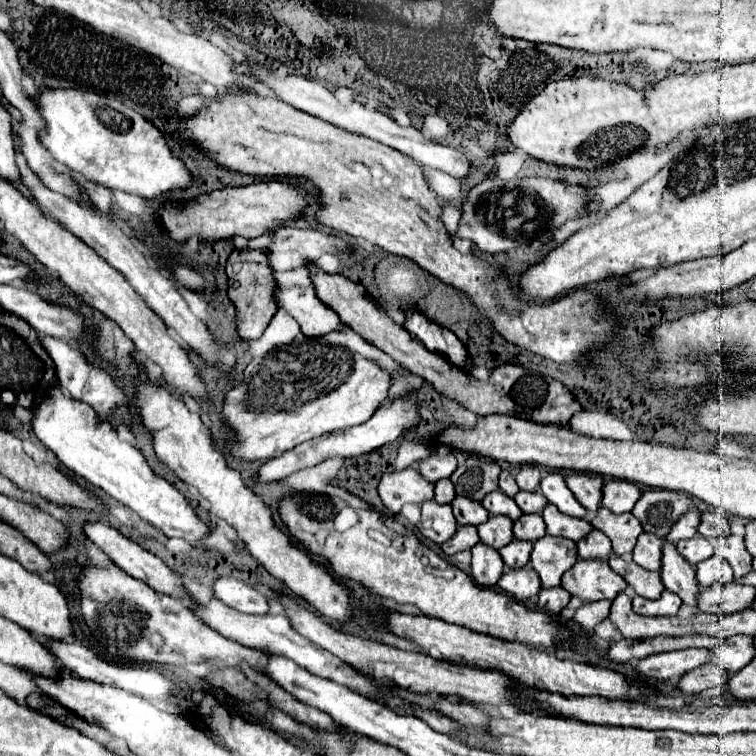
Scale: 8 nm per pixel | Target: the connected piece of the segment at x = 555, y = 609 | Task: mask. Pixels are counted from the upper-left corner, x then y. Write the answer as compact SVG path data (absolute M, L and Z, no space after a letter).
M550 587L550 589L540 589L538 593L538 607L552 613L552 615L558 615L570 601L570 593L564 589L564 587Z

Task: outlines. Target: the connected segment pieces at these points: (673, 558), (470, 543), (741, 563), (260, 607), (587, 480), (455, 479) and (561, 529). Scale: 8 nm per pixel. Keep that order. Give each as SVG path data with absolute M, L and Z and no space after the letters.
M664 541L662 545L662 583L666 589L674 591L682 603L696 605L694 599L700 591L694 567L676 551L676 545L670 541Z
M458 525L456 533L452 535L452 539L444 541L442 543L442 551L446 555L456 555L458 551L464 551L464 549L472 549L476 543L478 543L478 531L474 525Z
M728 535L720 541L716 553L724 559L728 559L728 563L734 569L734 579L740 579L742 575L750 573L752 567L752 555L746 551L744 547L744 537L742 535Z
M222 577L214 583L214 595L228 607L248 613L248 615L266 615L270 605L268 599L256 591L252 585L232 579L232 577Z
M570 473L566 477L568 489L588 511L596 511L602 501L602 477L590 473Z
M468 455L456 467L450 479L456 487L456 495L466 495L474 501L482 501L484 495L498 489L500 471L502 471L500 465L492 459L480 455Z
M548 503L544 507L544 513L542 513L544 521L546 521L546 529L550 535L562 535L566 539L572 539L572 541L578 541L582 539L584 535L588 535L588 531L592 529L592 525L586 521L586 519L576 519L576 517L570 517L570 515L564 515L556 505Z

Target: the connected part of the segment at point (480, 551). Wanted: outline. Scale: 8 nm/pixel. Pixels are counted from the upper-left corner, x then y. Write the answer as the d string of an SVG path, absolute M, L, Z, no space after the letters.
M484 543L472 549L472 577L482 587L494 587L504 571L504 561L500 553Z

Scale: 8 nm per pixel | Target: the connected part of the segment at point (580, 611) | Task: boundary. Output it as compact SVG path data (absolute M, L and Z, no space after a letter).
M594 601L594 603L582 603L582 607L578 607L572 615L572 619L586 629L588 633L594 631L594 625L604 621L610 615L610 605L612 601Z

